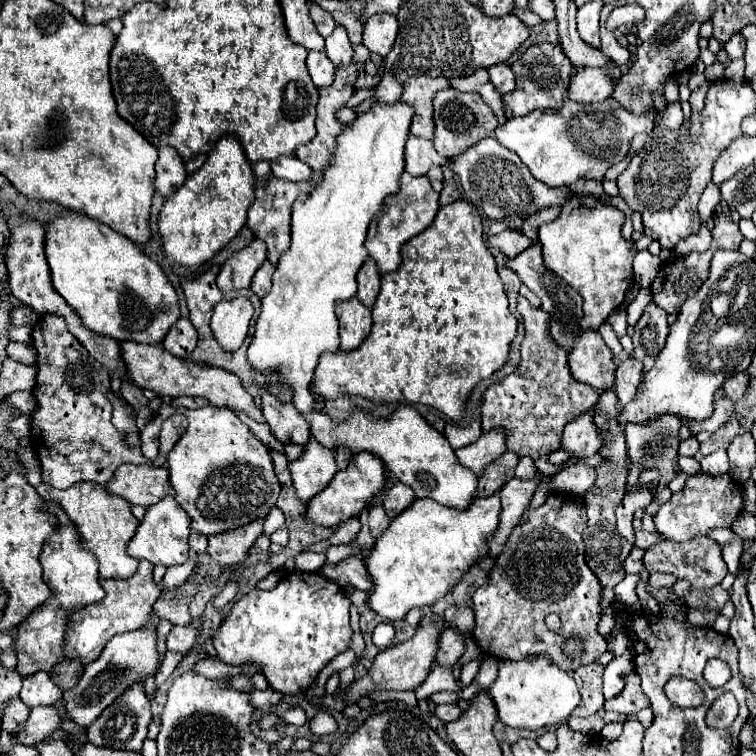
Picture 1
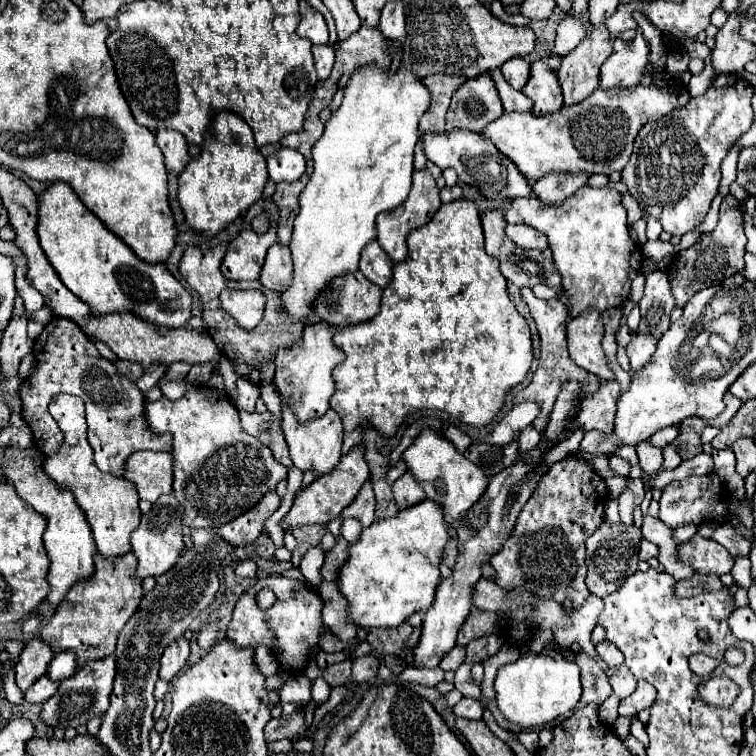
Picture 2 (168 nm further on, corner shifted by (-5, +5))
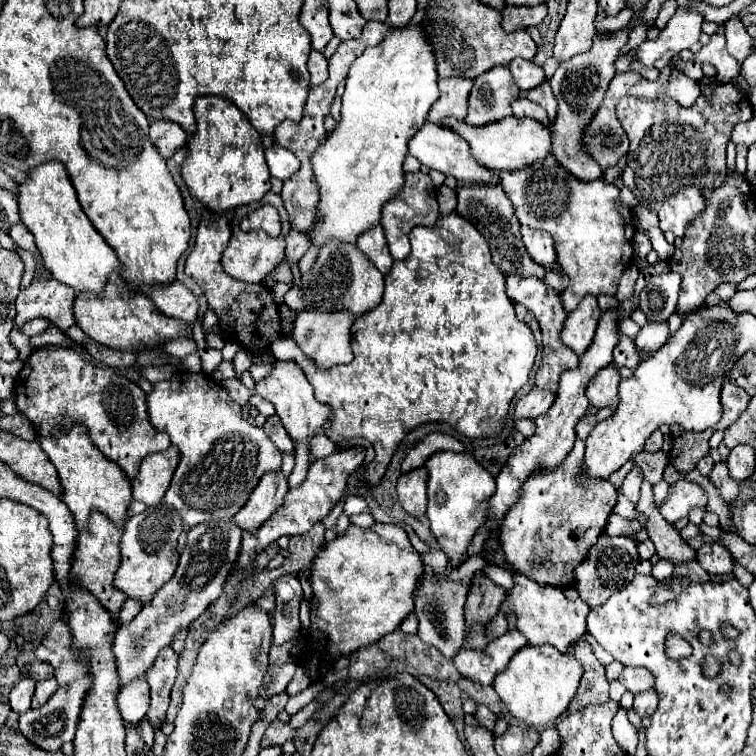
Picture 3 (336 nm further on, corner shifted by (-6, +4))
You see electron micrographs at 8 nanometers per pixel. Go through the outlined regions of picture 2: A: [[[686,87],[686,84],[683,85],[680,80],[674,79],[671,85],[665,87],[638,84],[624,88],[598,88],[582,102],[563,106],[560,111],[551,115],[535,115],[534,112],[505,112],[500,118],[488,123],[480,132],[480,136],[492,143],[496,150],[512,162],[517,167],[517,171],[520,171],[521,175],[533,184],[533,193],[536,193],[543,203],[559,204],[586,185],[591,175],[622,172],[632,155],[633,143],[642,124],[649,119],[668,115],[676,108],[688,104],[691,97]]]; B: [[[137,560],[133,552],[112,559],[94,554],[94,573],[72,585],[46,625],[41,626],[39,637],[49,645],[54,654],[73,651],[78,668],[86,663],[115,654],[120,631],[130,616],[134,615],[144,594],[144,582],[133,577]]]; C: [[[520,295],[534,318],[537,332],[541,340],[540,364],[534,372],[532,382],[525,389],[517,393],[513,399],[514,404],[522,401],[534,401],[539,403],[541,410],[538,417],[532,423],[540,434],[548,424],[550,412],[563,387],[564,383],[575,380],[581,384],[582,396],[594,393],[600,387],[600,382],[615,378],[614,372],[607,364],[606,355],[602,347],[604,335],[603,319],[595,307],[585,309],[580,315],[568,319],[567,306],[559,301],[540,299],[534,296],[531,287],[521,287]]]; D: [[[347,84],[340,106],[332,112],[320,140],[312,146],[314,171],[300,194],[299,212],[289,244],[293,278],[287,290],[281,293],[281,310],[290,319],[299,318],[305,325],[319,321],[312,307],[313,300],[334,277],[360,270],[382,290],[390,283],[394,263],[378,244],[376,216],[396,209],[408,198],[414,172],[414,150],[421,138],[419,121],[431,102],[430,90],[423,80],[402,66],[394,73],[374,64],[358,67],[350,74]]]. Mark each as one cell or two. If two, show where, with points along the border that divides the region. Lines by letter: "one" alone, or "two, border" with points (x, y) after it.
A: two, border (590, 175), (584, 170), (576, 172), (552, 170), (543, 174), (532, 183)
B: one
C: two, border (568, 319), (565, 326), (565, 336), (569, 356), (581, 368), (591, 372), (599, 382)
D: two, border (376, 239), (373, 238), (361, 249), (358, 260), (359, 269)

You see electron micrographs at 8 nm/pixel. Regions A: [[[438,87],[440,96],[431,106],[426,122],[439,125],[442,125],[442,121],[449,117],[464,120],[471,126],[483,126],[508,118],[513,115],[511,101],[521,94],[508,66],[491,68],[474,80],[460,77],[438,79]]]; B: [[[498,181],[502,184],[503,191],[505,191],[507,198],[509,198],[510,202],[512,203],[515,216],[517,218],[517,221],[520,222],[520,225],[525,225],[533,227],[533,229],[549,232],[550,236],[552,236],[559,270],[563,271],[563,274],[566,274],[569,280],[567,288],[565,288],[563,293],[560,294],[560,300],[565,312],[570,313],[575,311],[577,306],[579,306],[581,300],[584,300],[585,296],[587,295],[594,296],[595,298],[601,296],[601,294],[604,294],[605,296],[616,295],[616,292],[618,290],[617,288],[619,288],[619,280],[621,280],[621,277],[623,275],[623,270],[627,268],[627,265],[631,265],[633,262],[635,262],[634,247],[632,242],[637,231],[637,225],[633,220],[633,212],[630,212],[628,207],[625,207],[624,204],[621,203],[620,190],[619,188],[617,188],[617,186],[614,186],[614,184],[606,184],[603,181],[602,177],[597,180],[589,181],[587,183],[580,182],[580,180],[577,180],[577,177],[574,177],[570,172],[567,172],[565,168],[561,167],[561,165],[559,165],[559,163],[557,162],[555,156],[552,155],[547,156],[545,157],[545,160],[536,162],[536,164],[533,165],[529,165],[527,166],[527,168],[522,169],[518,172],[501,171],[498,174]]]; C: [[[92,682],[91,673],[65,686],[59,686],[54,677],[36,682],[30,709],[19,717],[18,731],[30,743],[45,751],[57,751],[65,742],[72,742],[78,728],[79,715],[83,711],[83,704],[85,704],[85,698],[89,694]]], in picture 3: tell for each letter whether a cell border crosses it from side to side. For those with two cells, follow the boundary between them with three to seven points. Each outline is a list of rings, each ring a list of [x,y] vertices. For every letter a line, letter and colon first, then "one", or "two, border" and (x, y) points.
A: two, border (474, 80), (468, 93), (464, 119)
B: one
C: two, border (60, 686), (41, 705), (30, 709)

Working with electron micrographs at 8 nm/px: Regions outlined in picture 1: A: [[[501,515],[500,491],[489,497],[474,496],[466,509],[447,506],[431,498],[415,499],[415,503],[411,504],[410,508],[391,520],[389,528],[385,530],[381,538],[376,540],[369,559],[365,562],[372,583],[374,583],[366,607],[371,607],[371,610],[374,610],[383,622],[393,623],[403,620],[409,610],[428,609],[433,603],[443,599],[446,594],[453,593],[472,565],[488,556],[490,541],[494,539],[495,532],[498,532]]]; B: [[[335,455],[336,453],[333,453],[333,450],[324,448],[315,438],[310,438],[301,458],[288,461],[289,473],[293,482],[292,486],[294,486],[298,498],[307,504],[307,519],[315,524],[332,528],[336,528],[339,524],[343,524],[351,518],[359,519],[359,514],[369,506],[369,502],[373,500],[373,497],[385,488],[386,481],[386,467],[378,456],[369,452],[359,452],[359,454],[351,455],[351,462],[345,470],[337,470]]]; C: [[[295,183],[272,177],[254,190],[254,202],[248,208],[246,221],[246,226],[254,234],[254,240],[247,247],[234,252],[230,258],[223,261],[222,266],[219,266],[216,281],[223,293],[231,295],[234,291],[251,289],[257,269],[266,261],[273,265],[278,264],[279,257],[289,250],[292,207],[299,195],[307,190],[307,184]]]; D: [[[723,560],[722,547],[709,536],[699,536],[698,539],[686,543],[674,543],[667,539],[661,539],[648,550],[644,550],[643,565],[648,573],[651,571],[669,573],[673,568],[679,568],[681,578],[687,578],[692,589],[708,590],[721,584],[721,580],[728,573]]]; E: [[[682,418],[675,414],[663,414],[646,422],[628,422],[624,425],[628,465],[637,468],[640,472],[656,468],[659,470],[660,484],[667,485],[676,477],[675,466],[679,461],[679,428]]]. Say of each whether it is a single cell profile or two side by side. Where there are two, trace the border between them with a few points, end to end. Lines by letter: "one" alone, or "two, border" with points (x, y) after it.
A: one
B: two, border (338, 470), (321, 491), (306, 503)
C: two, border (254, 239), (260, 239), (265, 245), (265, 257), (267, 260)
D: one
E: one

